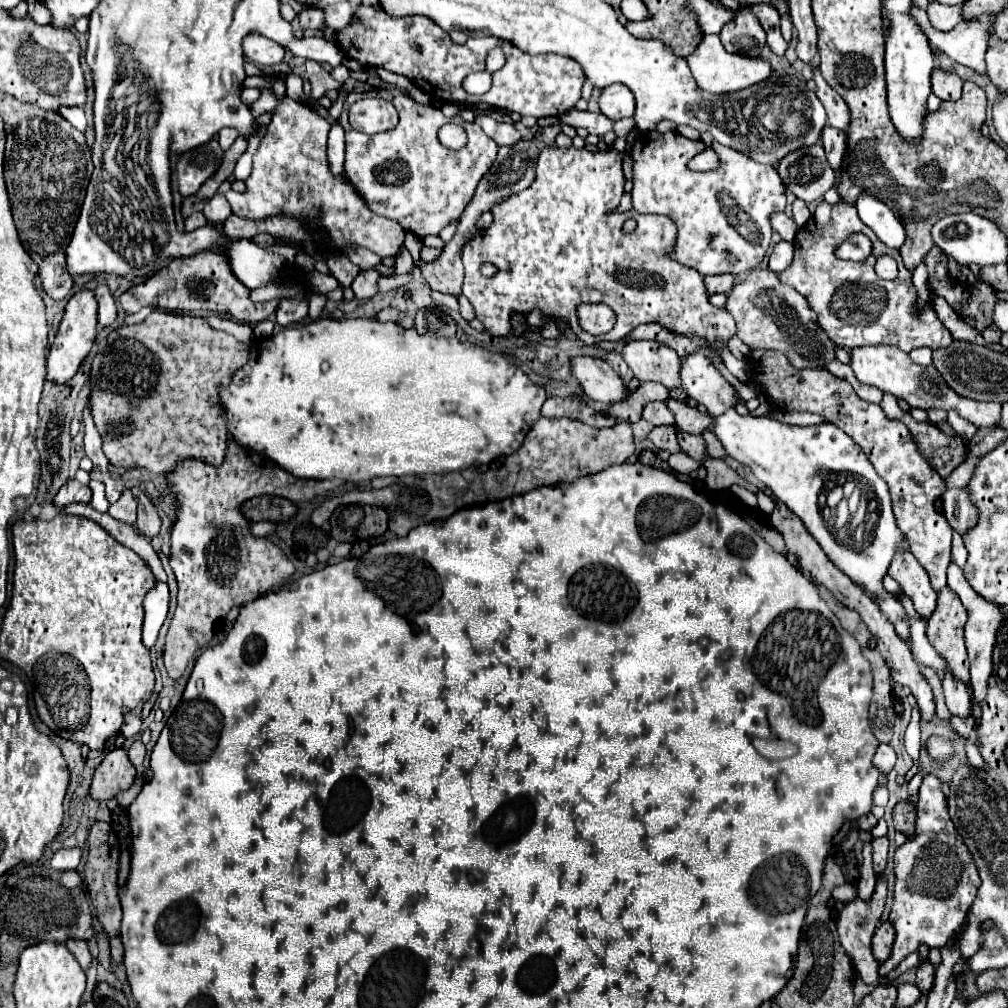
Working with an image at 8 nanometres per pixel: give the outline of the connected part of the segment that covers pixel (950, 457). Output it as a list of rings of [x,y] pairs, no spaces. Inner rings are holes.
[[[884,396],[880,406],[888,418],[900,420],[906,424],[906,428],[910,430],[910,434],[918,446],[918,452],[924,458],[928,458],[930,466],[942,478],[948,478],[948,474],[962,462],[962,458],[966,454],[966,442],[960,436],[942,438],[942,432],[936,430],[934,424],[916,422],[908,412],[902,412],[894,396]]]

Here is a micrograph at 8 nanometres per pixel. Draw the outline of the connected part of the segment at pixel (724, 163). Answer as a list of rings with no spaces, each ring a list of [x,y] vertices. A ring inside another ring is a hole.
[[[650,132],[650,134],[638,134],[638,138],[632,144],[630,156],[634,164],[634,178],[632,178],[632,208],[640,214],[664,214],[668,216],[676,228],[678,228],[678,242],[674,248],[674,258],[698,270],[702,276],[714,276],[714,274],[744,274],[752,268],[756,268],[764,252],[768,250],[770,236],[772,236],[772,226],[770,226],[770,216],[774,212],[782,212],[786,206],[786,194],[784,194],[784,184],[776,172],[774,166],[760,164],[746,154],[722,146],[718,142],[712,142],[712,150],[720,158],[720,168],[714,172],[690,172],[686,168],[688,160],[694,158],[706,150],[704,142],[692,142],[676,132]]]

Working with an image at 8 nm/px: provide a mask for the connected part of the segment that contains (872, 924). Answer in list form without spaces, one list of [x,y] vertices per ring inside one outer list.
[[[878,878],[876,882],[876,888],[870,896],[870,900],[862,900],[862,898],[854,898],[850,902],[844,904],[844,908],[840,910],[840,916],[838,916],[838,936],[840,936],[840,944],[844,948],[844,952],[848,954],[848,958],[852,960],[852,966],[854,966],[854,972],[856,976],[864,982],[864,984],[874,984],[878,982],[878,960],[872,956],[872,950],[870,950],[870,942],[872,942],[872,936],[880,924],[880,916],[884,912],[884,904],[886,904],[886,894],[888,894],[888,884],[886,884],[886,878]]]

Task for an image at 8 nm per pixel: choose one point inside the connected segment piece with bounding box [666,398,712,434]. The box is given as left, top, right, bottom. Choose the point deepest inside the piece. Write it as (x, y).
(688, 419)

